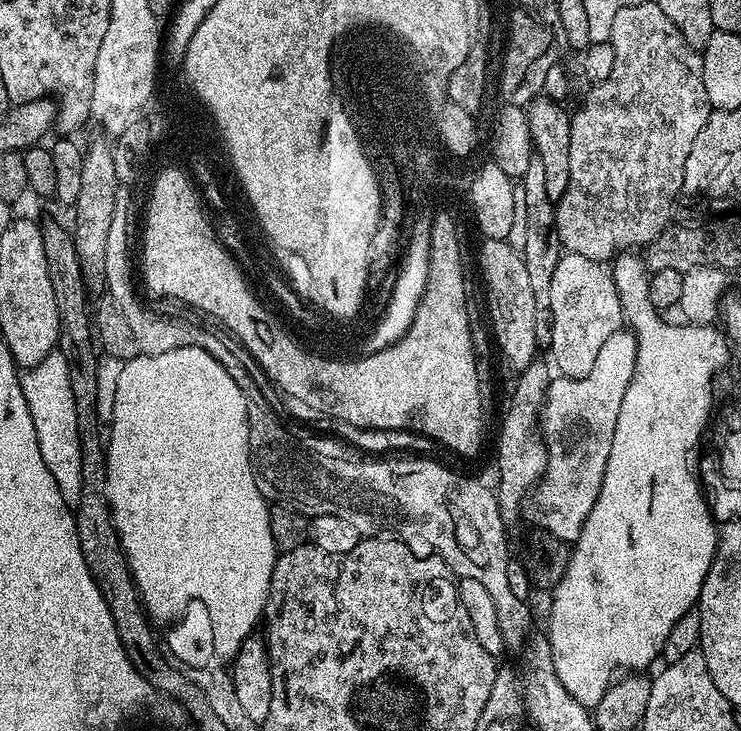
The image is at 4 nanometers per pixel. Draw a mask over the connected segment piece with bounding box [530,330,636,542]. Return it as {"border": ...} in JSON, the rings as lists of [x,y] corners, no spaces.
{"border":[[[621,330],[610,334],[586,378],[575,380],[557,375],[548,385],[538,425],[548,461],[540,483],[531,493],[530,505],[533,522],[554,538],[575,542],[598,500],[602,474],[606,474],[606,458],[610,458],[610,442],[614,442],[618,406],[622,406],[630,378],[634,378],[635,361],[636,334]]]}

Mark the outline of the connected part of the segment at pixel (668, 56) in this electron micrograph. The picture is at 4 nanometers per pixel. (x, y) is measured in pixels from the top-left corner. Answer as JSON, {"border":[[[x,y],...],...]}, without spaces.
{"border":[[[642,2],[638,6],[626,6],[618,10],[616,21],[612,27],[611,44],[614,46],[614,71],[606,82],[598,82],[591,85],[584,96],[577,112],[571,113],[572,125],[570,126],[570,182],[566,185],[566,192],[560,200],[555,201],[556,233],[560,239],[560,246],[564,252],[582,254],[582,258],[608,262],[617,254],[625,250],[636,250],[646,246],[658,233],[667,228],[673,219],[672,207],[681,199],[680,191],[686,174],[686,158],[690,158],[690,150],[694,147],[694,138],[702,131],[702,126],[710,118],[713,108],[710,106],[710,98],[706,98],[706,82],[704,81],[704,57],[697,49],[682,38],[682,30],[658,10],[655,2]]]}

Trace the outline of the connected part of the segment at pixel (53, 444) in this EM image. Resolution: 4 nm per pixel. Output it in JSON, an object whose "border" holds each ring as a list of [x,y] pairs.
{"border":[[[58,350],[51,352],[34,368],[27,369],[21,375],[20,385],[26,398],[26,406],[30,406],[30,418],[34,418],[34,430],[38,434],[38,450],[42,454],[42,462],[46,462],[50,474],[54,474],[54,482],[58,482],[58,490],[62,490],[62,498],[70,506],[80,501],[82,494],[82,450],[78,442],[78,414],[74,411],[74,393],[70,391],[70,373],[66,370],[66,358]]]}

